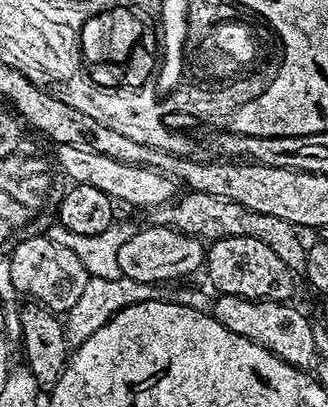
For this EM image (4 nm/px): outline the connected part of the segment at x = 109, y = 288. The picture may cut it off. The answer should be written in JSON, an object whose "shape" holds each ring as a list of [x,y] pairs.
{"shape":[[[121,276],[119,278],[114,278],[113,280],[106,280],[100,277],[88,277],[85,284],[84,295],[81,299],[77,300],[76,304],[73,304],[73,308],[67,310],[63,316],[63,325],[65,330],[65,337],[67,343],[70,347],[80,346],[89,340],[90,336],[93,336],[94,332],[97,332],[98,328],[101,328],[115,315],[119,310],[130,306],[133,303],[143,303],[143,302],[161,302],[165,301],[167,303],[181,304],[183,307],[193,307],[195,310],[208,311],[213,304],[212,295],[197,290],[191,286],[183,286],[187,284],[181,284],[181,286],[164,286],[158,283],[149,283],[137,280],[131,280],[129,277]]]}

